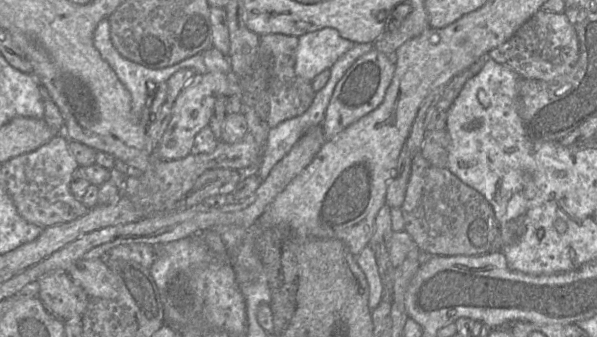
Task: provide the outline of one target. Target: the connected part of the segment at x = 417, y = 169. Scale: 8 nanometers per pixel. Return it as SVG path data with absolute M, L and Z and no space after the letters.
M418 153L412 158L405 200L400 209L404 219L404 231L411 236L423 253L431 255L480 256L489 253L499 232L499 222L487 199L463 183L448 168L431 165L422 153Z

